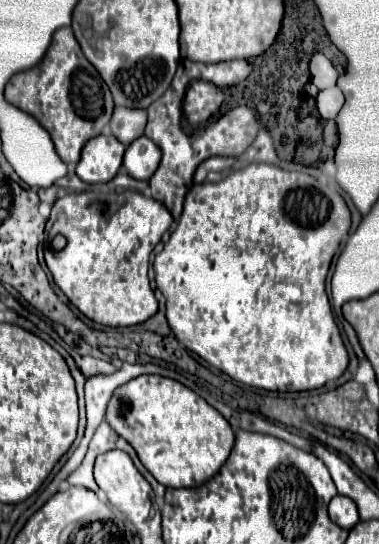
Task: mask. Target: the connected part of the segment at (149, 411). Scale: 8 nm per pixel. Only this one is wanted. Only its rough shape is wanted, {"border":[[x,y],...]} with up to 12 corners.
{"border":[[160,375],[120,385],[106,421],[164,487],[202,485],[230,423]]}

